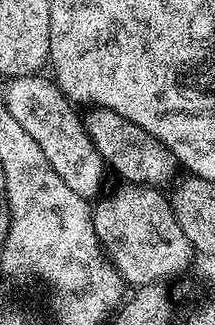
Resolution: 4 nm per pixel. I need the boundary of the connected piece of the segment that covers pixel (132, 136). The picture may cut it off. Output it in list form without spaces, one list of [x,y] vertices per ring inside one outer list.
[[[96,106],[87,109],[87,114],[84,114],[84,123],[86,132],[96,152],[100,152],[103,163],[107,167],[110,166],[119,174],[121,181],[126,184],[145,184],[152,187],[157,187],[158,182],[166,182],[174,174],[174,166],[176,170],[176,159],[174,153],[168,150],[164,144],[160,144],[148,132],[144,132],[144,128],[140,128],[140,124],[132,124],[132,120],[124,120],[124,116],[120,116],[120,112],[112,112],[103,106]]]

